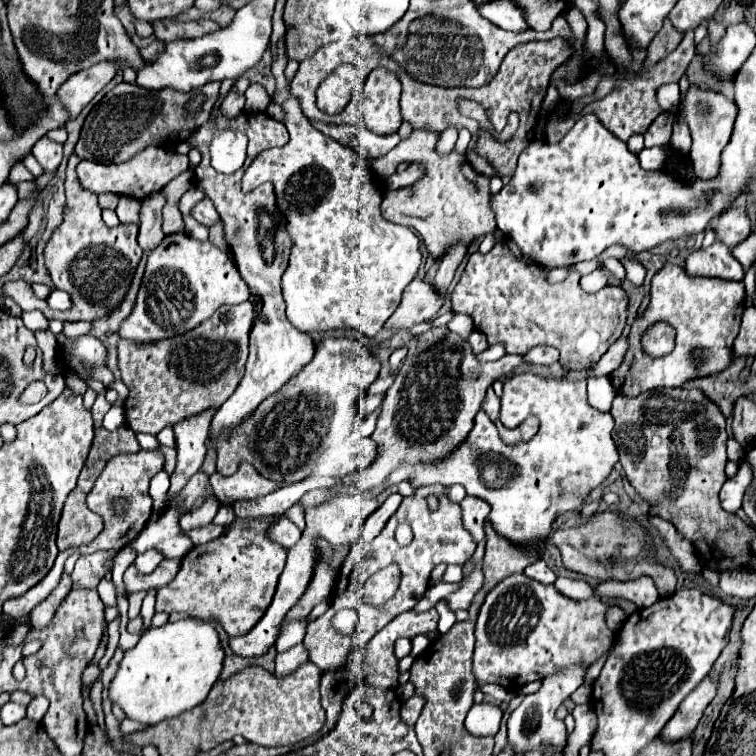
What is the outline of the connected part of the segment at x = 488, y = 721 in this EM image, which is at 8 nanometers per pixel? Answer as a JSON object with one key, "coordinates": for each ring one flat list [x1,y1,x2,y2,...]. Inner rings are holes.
{"coordinates":[[474,704,466,716,466,728,474,736,494,736,500,728,502,710,496,704]]}

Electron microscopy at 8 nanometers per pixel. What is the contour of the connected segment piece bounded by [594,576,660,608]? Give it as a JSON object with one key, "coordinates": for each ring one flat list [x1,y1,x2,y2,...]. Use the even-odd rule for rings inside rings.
{"coordinates":[[642,576,642,578,630,580,630,582,600,582,594,586,594,596,624,598,624,600,634,602,638,608,652,606,660,598,658,590,654,586,654,580,650,580,650,576]]}

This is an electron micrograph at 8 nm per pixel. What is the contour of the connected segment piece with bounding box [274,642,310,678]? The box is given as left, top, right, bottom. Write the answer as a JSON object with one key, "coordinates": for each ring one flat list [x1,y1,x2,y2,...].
{"coordinates":[[300,642,300,644,296,644,296,646,292,646,290,650,286,650,286,652,280,652,280,654,276,654,276,674,278,674,278,678,286,678,286,676,290,676,290,672,296,672,302,664,306,664,310,660,310,656,308,656,308,650,306,650,306,646]]}

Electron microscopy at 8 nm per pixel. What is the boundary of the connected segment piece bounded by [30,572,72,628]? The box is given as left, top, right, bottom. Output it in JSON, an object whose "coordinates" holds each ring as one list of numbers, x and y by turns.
{"coordinates":[[64,572,62,578,60,578,60,584,48,594,48,598,46,598,44,602,40,602,40,604,30,612,30,622,32,622,32,626,34,626,34,628,44,628,44,626,52,620,56,608,62,604,62,600,66,598,66,594,68,594,70,590,72,590,72,580,70,580,70,576]]}

